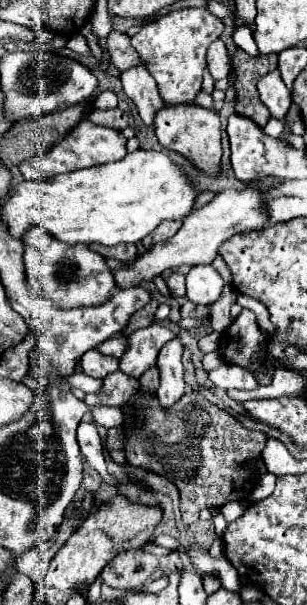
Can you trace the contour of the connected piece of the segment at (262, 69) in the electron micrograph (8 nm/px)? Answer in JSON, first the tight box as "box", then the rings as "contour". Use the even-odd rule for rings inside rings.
{"box":[233,49,277,119],"contour":[[[237,49],[233,65],[235,65],[235,89],[237,89],[235,111],[251,119],[259,109],[265,109],[257,95],[257,81],[265,73],[277,67],[277,57],[275,55],[251,57],[243,49]]]}

